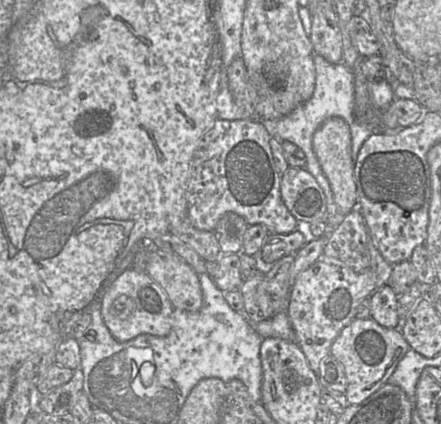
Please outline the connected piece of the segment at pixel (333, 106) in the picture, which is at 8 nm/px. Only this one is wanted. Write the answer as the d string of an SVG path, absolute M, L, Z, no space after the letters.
M314 53L313 61L315 67L315 88L311 98L284 117L281 117L277 120L263 120L261 122L264 124L271 137L277 138L281 141L292 142L304 152L306 156L305 169L316 179L326 197L326 229L323 236L330 237L344 216L338 213L330 183L323 173L317 156L314 152L312 145L313 134L327 119L333 117L343 119L350 127L352 139L352 158L354 161L356 161L357 154L361 146L370 135L375 133L376 130L374 128L359 124L354 118L354 76L352 70L343 63L331 63L318 53Z

